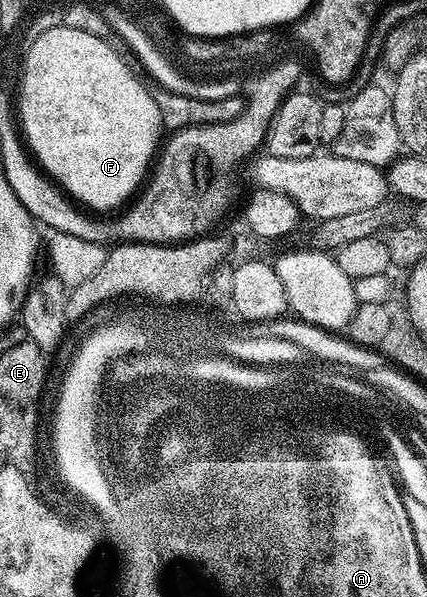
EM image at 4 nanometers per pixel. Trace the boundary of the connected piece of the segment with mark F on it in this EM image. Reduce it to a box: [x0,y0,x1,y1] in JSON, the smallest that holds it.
[19,24,163,212]

